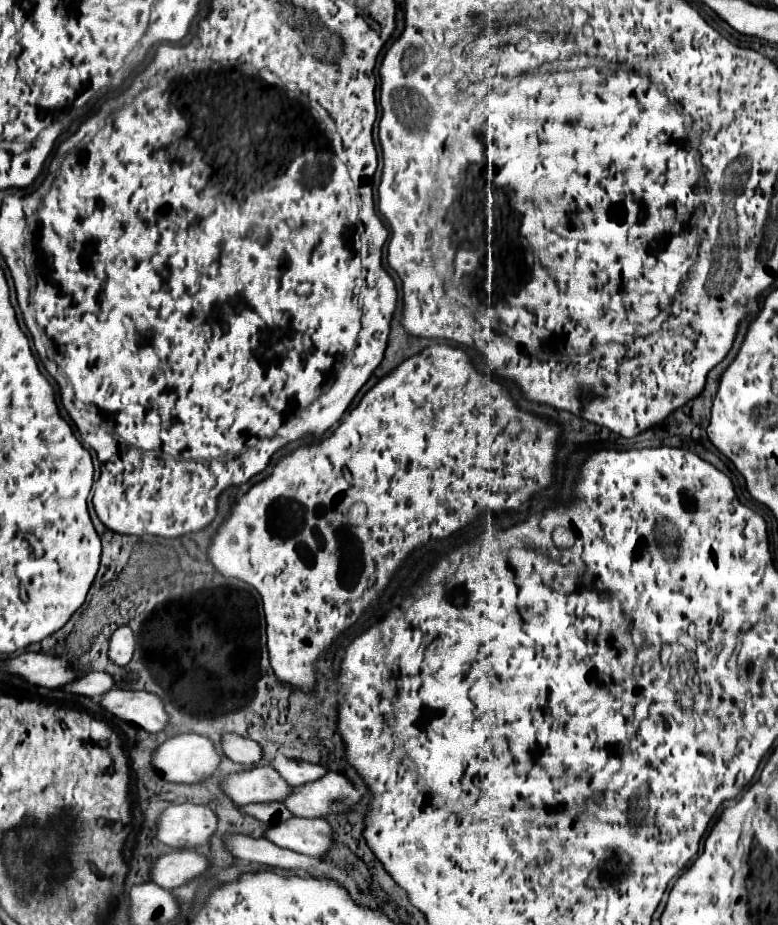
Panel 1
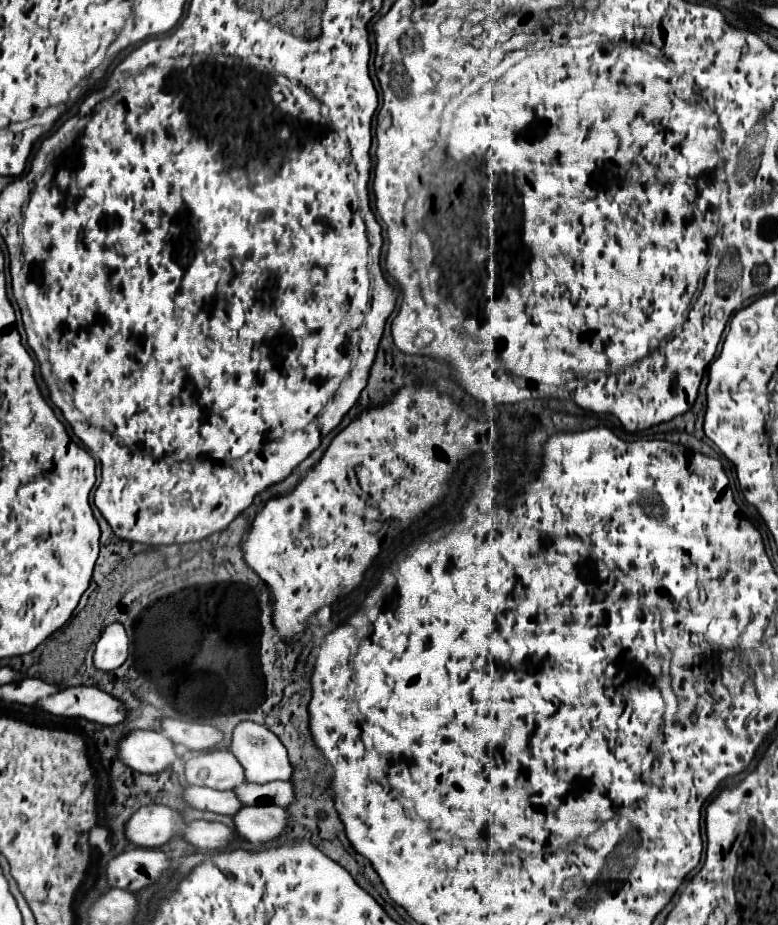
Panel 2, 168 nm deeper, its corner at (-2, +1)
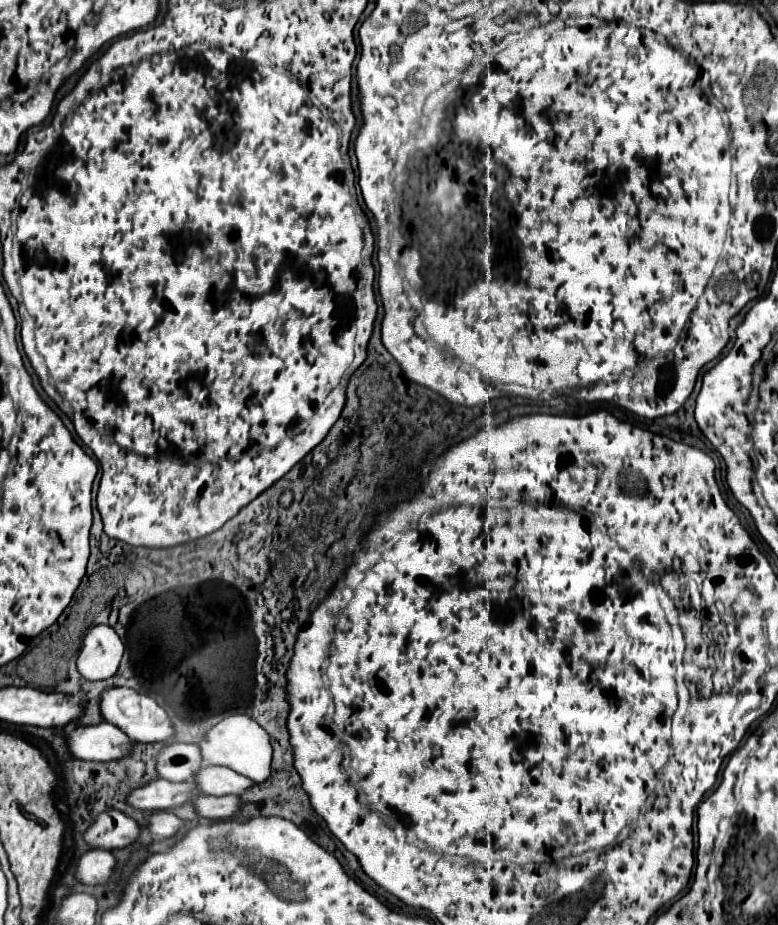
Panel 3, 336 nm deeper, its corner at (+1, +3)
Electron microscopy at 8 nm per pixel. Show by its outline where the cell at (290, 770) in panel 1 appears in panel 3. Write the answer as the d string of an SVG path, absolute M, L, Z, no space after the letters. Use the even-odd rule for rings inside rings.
M232 714L218 722L200 742L198 748L202 752L202 758L206 764L214 766L226 766L232 768L234 772L254 780L254 782L264 782L268 780L270 774L270 762L272 762L272 746L266 730L252 720L246 714Z

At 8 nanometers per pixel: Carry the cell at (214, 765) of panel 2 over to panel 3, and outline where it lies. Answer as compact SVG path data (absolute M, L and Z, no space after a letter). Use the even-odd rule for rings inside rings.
M172 742L160 750L156 756L156 772L158 776L170 782L188 782L196 768L202 766L200 750L196 744Z

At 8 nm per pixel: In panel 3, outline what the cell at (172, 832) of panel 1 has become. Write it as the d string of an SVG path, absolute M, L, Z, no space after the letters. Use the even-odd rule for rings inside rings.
M108 810L96 816L96 820L82 834L90 848L116 850L132 844L140 832L140 826L118 810Z

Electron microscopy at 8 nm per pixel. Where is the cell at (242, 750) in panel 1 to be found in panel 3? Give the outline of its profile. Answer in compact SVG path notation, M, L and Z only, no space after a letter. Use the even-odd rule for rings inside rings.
M126 686L108 688L108 690L102 692L102 696L100 696L100 714L102 714L104 722L114 724L124 734L128 734L128 738L132 738L134 742L166 742L174 734L170 718L164 712L164 708L158 706L156 700L148 698L146 694L140 694L132 688L126 688Z

